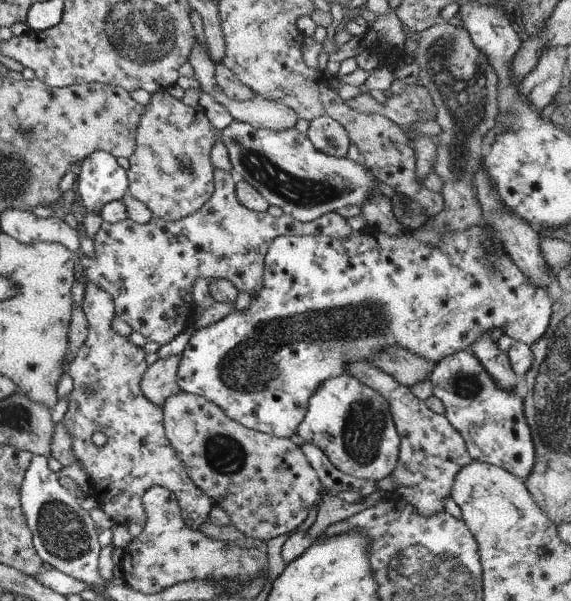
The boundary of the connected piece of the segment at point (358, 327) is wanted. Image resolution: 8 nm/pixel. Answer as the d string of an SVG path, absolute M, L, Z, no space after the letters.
M483 223L472 225L464 231L440 231L440 243L426 243L426 241L414 239L408 229L400 231L400 235L386 235L374 227L354 231L346 239L321 235L278 236L270 242L264 254L262 283L260 283L258 293L253 295L248 308L241 311L232 310L218 321L193 330L186 347L179 355L176 383L180 391L212 401L216 407L220 407L224 411L224 415L228 419L237 421L241 426L288 439L296 434L296 427L306 413L310 395L328 377L338 377L342 373L347 373L346 365L348 363L364 361L364 363L371 364L370 359L374 359L376 351L384 351L386 347L404 347L404 351L410 351L412 355L418 355L435 364L447 355L470 350L472 343L476 343L476 339L480 339L480 335L489 333L494 328L502 329L502 333L513 339L514 342L530 346L546 331L552 304L552 299L546 289L536 287L536 283L530 283L528 277L522 275L522 271L514 265L502 246L498 251L494 251L494 243L490 241L488 233L484 231Z

